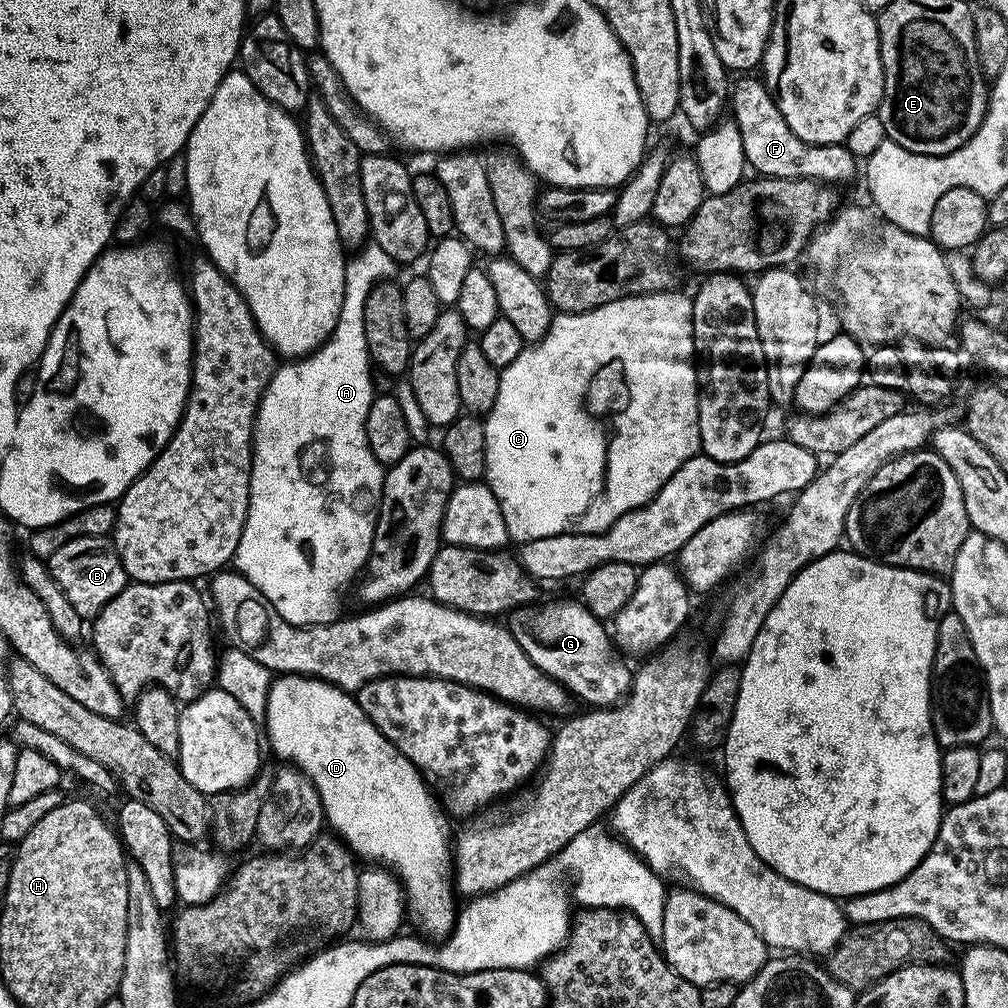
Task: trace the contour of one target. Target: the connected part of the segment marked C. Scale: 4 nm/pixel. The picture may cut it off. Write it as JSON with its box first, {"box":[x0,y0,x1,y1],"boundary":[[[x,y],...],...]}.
{"box":[484,290,701,542],"boundary":[[[680,290],[655,292],[649,296],[627,296],[618,302],[598,306],[589,312],[565,312],[552,317],[550,330],[536,344],[525,346],[522,354],[500,369],[498,398],[486,413],[486,470],[484,471],[490,495],[502,506],[502,518],[513,541],[523,542],[550,538],[563,532],[594,534],[605,532],[622,514],[641,508],[653,500],[660,487],[680,469],[691,456],[701,451],[700,427],[696,413],[698,395],[698,368],[694,363],[692,347],[692,301]]]}

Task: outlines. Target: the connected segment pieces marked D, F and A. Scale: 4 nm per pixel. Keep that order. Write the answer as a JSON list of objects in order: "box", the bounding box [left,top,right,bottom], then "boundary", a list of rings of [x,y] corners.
[{"box":[266,674,458,938],"boundary":[[[280,674],[273,679],[269,686],[268,708],[266,725],[268,724],[268,732],[266,728],[266,744],[272,747],[272,752],[278,759],[284,760],[289,765],[295,766],[300,771],[305,772],[310,778],[310,782],[314,782],[314,786],[320,795],[320,801],[324,807],[324,818],[327,827],[330,829],[349,849],[353,848],[360,856],[365,856],[368,862],[379,862],[384,868],[391,870],[398,877],[403,891],[406,893],[406,908],[409,913],[416,915],[417,933],[423,934],[428,938],[443,938],[452,933],[453,927],[458,915],[458,893],[454,887],[454,836],[450,831],[448,833],[448,820],[445,809],[438,800],[428,793],[428,786],[422,780],[422,773],[416,765],[410,763],[406,758],[406,754],[402,754],[402,750],[398,750],[398,746],[394,746],[394,742],[390,742],[382,734],[382,730],[378,730],[378,726],[374,726],[374,722],[370,722],[370,718],[362,710],[362,706],[358,706],[355,695],[350,692],[343,692],[338,686],[327,684],[325,680],[316,680],[313,676],[290,676]]]},{"box":[730,74,856,186],"boundary":[[[752,74],[737,79],[730,92],[730,110],[732,108],[734,119],[741,131],[742,146],[745,150],[747,167],[752,168],[753,173],[764,178],[777,176],[778,178],[794,178],[795,180],[819,180],[833,186],[839,185],[839,180],[852,180],[856,176],[856,156],[844,144],[807,144],[786,126],[786,118],[778,110],[778,106],[772,101],[772,95],[768,93],[768,87],[764,85],[763,79],[752,77]]]},{"box":[234,242,398,626],"boundary":[[[369,242],[355,253],[356,256],[347,261],[344,266],[344,297],[342,310],[338,314],[338,322],[330,334],[330,338],[323,346],[311,352],[309,356],[284,362],[276,369],[266,386],[264,396],[260,400],[260,409],[256,412],[256,425],[252,431],[252,473],[250,474],[250,498],[248,499],[248,517],[242,530],[242,538],[238,542],[238,550],[234,557],[235,571],[244,576],[258,589],[261,594],[278,610],[278,614],[286,622],[307,626],[309,624],[331,624],[341,615],[340,591],[351,585],[363,573],[368,562],[368,555],[372,549],[372,539],[376,529],[376,517],[380,510],[382,486],[384,485],[385,465],[374,458],[374,450],[370,450],[370,442],[366,442],[366,414],[370,414],[372,397],[372,372],[368,347],[366,346],[366,330],[362,326],[362,310],[366,306],[366,294],[381,280],[392,280],[398,271],[396,261],[382,250],[375,242]]]}]

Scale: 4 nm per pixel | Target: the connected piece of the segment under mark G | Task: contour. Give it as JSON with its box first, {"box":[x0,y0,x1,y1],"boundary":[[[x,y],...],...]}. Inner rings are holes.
{"box":[510,598,633,709],"boundary":[[[576,598],[561,604],[548,604],[537,612],[525,606],[511,613],[510,631],[522,650],[540,672],[559,681],[569,693],[581,696],[593,709],[611,708],[620,703],[632,688],[633,669],[612,660],[613,641],[605,625]]]}

